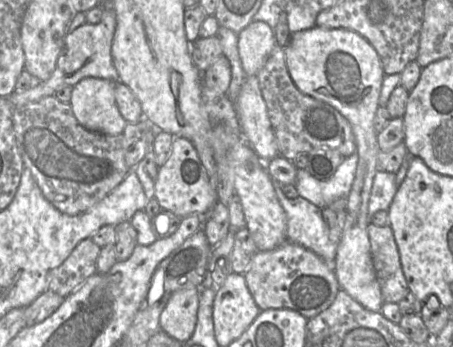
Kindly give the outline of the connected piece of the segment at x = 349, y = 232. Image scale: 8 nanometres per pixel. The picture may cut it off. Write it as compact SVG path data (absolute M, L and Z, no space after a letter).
M314 26L291 34L284 47L285 62L294 85L305 95L325 102L350 123L355 138L358 163L350 192L345 199L346 215L336 257L332 264L340 289L365 309L381 312L381 289L374 269L367 233L367 211L380 152L374 128L385 73L377 51L360 34L342 28Z

